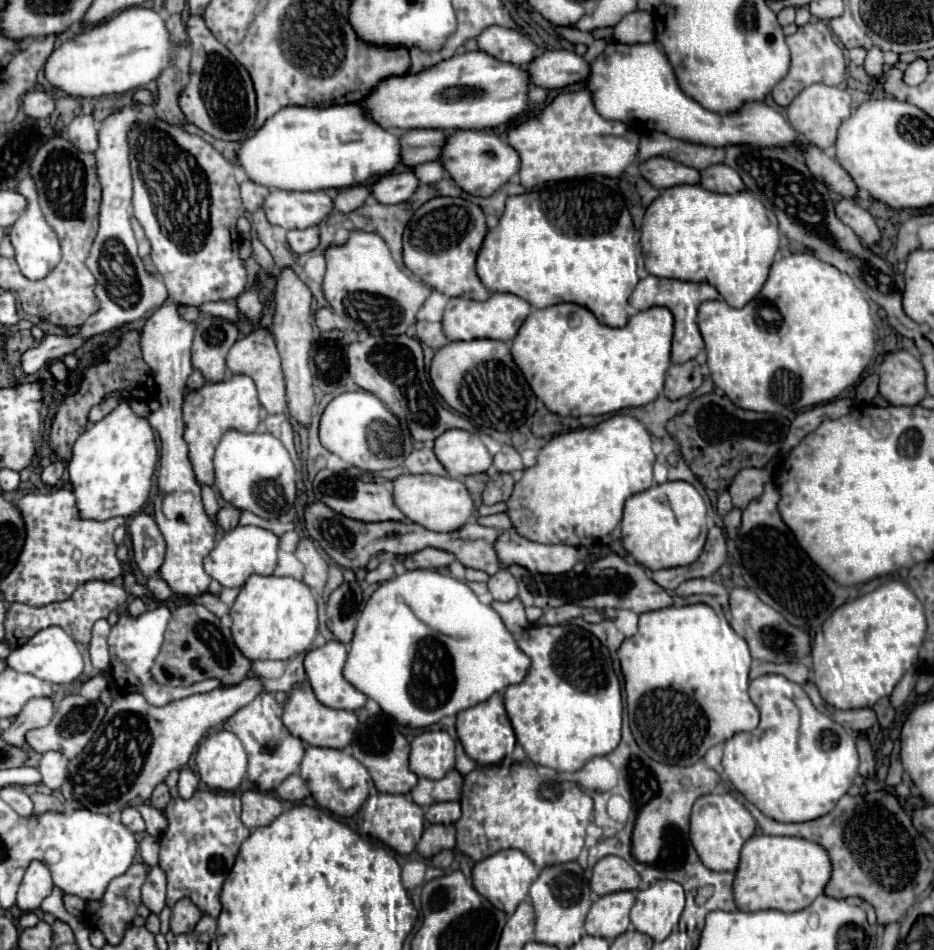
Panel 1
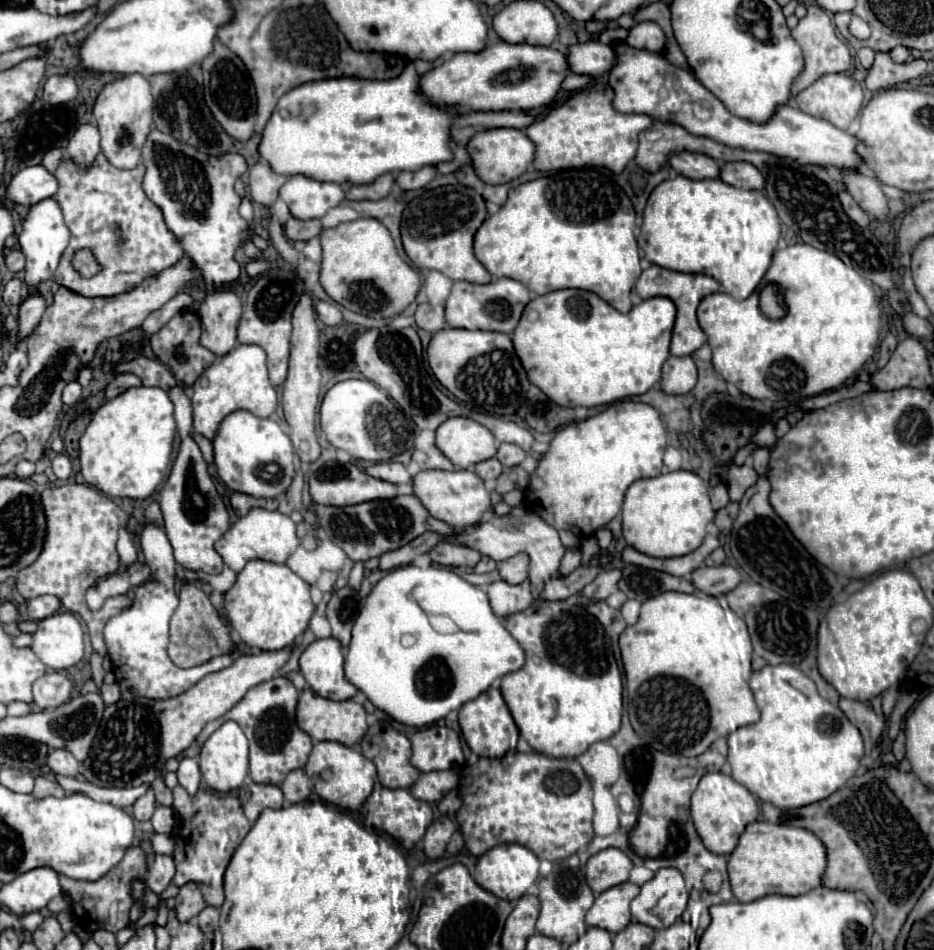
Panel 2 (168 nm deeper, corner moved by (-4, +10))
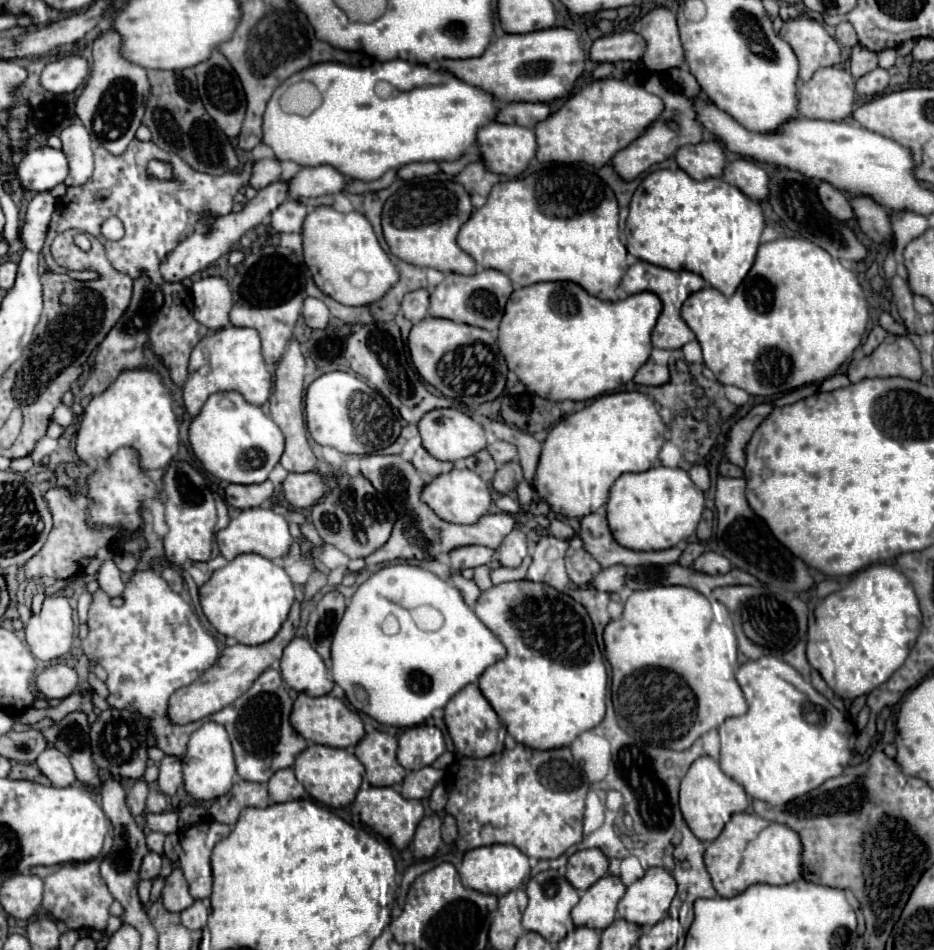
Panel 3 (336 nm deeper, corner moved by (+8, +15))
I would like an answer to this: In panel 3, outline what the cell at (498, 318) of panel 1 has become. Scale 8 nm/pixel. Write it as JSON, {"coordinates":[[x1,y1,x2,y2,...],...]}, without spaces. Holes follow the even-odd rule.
{"coordinates":[[484,270,474,276,462,276,462,274,446,274,444,280,432,290,430,294,430,310,428,314,434,318,446,318,470,326,478,326,484,330,496,330,502,316,504,306,512,294,512,282,508,276,496,270]]}

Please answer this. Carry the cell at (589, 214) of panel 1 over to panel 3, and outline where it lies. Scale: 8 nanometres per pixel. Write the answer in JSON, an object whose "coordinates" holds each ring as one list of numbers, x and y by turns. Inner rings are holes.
{"coordinates":[[550,164,534,174,528,174,526,178,514,178,514,180,508,180,508,182,498,182,494,184,490,196,488,196,488,202,474,210,470,220,460,228,458,232,458,244,464,252,468,252,476,264,480,264,482,268,496,268,500,272,504,272,512,282,514,286,530,286,530,284,538,284,538,282,558,282,558,280,570,280,570,282,576,282,580,284,588,294,600,298,605,301,617,301,619,299,618,294,625,294,625,292,619,288,622,276,625,276,627,270,638,262,638,258,632,256,626,248,626,242,621,240,620,232,618,232,618,202,612,188,598,178,596,170,588,164]]}

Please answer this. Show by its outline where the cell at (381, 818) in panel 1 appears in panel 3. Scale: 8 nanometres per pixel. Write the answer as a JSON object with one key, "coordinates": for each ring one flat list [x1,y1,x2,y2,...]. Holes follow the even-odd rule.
{"coordinates":[[372,788,359,790,352,804,352,812,357,812,358,820,360,820,364,830,374,834,380,834,382,838,386,838,394,848,402,850,410,844,414,830,418,826,418,822,424,816,424,806,420,800,406,800,402,798,394,788]]}

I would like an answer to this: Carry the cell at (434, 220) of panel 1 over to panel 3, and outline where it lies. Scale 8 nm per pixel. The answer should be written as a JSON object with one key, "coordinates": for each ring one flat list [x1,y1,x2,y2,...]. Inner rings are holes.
{"coordinates":[[414,180,414,182,406,182,398,192,394,192,386,200,382,212,382,230,390,246,390,252,408,264,416,264,420,268,436,268,440,272,474,274,476,262,456,244,458,230,470,218,470,214,472,214,470,194,464,190,462,184,454,180]]}

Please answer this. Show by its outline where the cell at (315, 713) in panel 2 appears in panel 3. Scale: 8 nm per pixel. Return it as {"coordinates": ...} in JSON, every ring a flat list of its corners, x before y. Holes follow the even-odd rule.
{"coordinates":[[298,694,298,698,294,700,294,706,292,706,290,724,306,740,312,740,316,744,336,746,336,748,356,746,360,742,360,736,364,736,364,724,362,724,362,718,358,716,358,712,350,710,344,704,344,700,334,698,332,694,320,696,320,698,312,698,308,694]]}

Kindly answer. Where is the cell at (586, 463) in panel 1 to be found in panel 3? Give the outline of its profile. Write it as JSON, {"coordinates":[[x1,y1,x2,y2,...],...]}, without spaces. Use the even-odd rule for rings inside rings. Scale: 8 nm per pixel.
{"coordinates":[[616,392,596,398,590,406,560,420,542,444,540,462,534,476,534,492,550,510,564,518,584,518,608,502,608,492,614,480,624,472,646,472,658,464,658,452,664,444,666,426,662,424,656,404,640,392]]}

